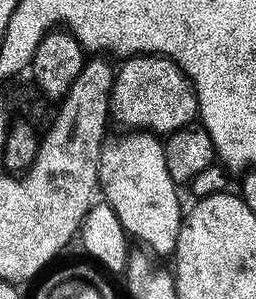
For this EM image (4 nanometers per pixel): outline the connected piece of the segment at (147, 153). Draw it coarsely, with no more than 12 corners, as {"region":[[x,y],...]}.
{"region":[[144,129],[110,138],[100,194],[130,240],[177,250],[178,184],[164,142]]}

